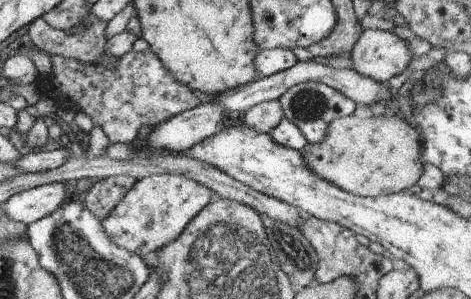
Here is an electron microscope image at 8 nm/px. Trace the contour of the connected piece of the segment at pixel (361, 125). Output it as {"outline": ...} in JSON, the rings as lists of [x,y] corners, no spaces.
{"outline":[[[397,114],[379,115],[379,117],[371,116],[364,119],[357,118],[353,115],[343,116],[342,118],[330,121],[330,124],[327,125],[327,133],[325,133],[325,137],[323,137],[319,143],[313,143],[313,145],[307,144],[307,151],[303,153],[303,161],[305,161],[305,165],[309,167],[309,171],[313,171],[317,177],[321,177],[321,179],[333,183],[337,189],[341,189],[341,191],[345,191],[345,193],[351,193],[351,195],[361,197],[375,197],[380,194],[396,194],[397,192],[405,191],[408,187],[415,184],[421,175],[422,165],[417,161],[417,157],[419,157],[419,144],[419,137],[416,131],[413,131],[413,127]]]}

